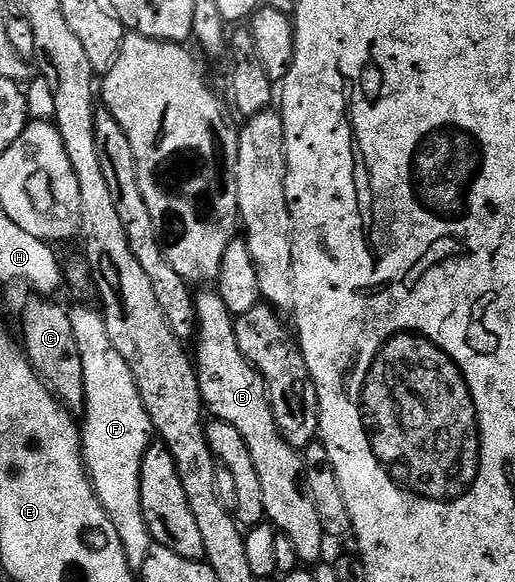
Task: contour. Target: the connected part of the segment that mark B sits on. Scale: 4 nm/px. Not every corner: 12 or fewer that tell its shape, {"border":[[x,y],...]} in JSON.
{"border":[[214,290],[195,295],[203,406],[245,437],[265,519],[300,564],[325,536],[303,456]]}

